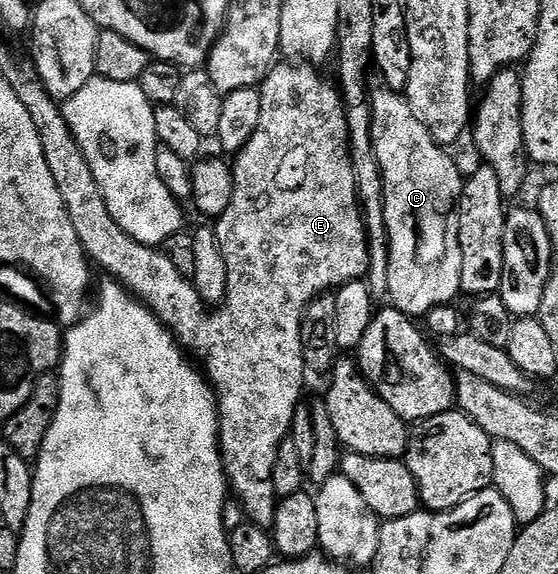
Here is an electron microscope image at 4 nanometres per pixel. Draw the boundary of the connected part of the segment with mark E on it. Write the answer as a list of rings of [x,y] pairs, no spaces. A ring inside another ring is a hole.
[[[287,62],[291,64],[276,63],[271,73],[264,78],[263,84],[259,88],[261,94],[261,122],[257,122],[257,130],[253,138],[243,149],[237,153],[233,160],[235,169],[235,181],[233,182],[233,198],[229,202],[226,210],[217,217],[214,225],[215,233],[219,236],[219,245],[225,254],[227,262],[227,298],[218,305],[214,312],[214,307],[209,306],[208,301],[200,296],[194,283],[190,279],[183,277],[183,272],[162,252],[162,247],[154,244],[142,244],[137,238],[133,238],[122,228],[116,220],[115,215],[108,210],[105,202],[103,187],[97,182],[97,178],[82,145],[79,144],[78,137],[67,121],[64,109],[59,108],[53,99],[51,92],[43,86],[31,88],[25,92],[27,109],[41,134],[41,142],[45,146],[45,154],[49,158],[50,169],[53,176],[57,178],[61,194],[65,198],[65,204],[73,218],[73,224],[78,228],[78,234],[83,239],[83,246],[87,249],[90,259],[96,265],[99,264],[112,277],[118,279],[124,288],[130,288],[140,300],[144,301],[148,308],[175,333],[176,340],[183,345],[184,349],[196,352],[201,359],[207,363],[205,367],[206,375],[209,377],[211,386],[215,390],[219,401],[219,447],[223,454],[223,463],[227,469],[227,478],[230,487],[239,495],[241,503],[247,507],[246,515],[255,523],[264,526],[270,525],[275,518],[275,506],[277,503],[277,489],[275,487],[275,463],[279,460],[279,448],[283,441],[287,439],[287,433],[291,431],[291,423],[296,412],[300,411],[299,395],[303,392],[303,375],[308,375],[309,369],[303,357],[303,316],[307,312],[307,306],[316,296],[326,293],[328,290],[338,289],[341,284],[348,284],[351,280],[361,280],[366,277],[369,270],[369,246],[367,244],[367,223],[363,220],[363,210],[359,206],[359,190],[355,181],[354,164],[351,161],[351,134],[347,125],[347,109],[343,101],[340,89],[334,83],[332,85],[325,77],[319,73],[318,67],[307,62]]]

